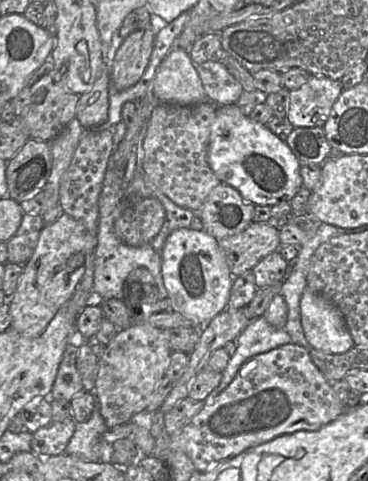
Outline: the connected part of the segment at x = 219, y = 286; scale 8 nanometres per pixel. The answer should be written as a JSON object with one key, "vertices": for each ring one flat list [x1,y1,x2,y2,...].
{"vertices":[[176,229,168,235,160,256,163,282,172,304,178,308,179,312,193,321,194,327,202,327,202,331,204,331,209,322,227,307,234,278,218,241,204,230]]}

